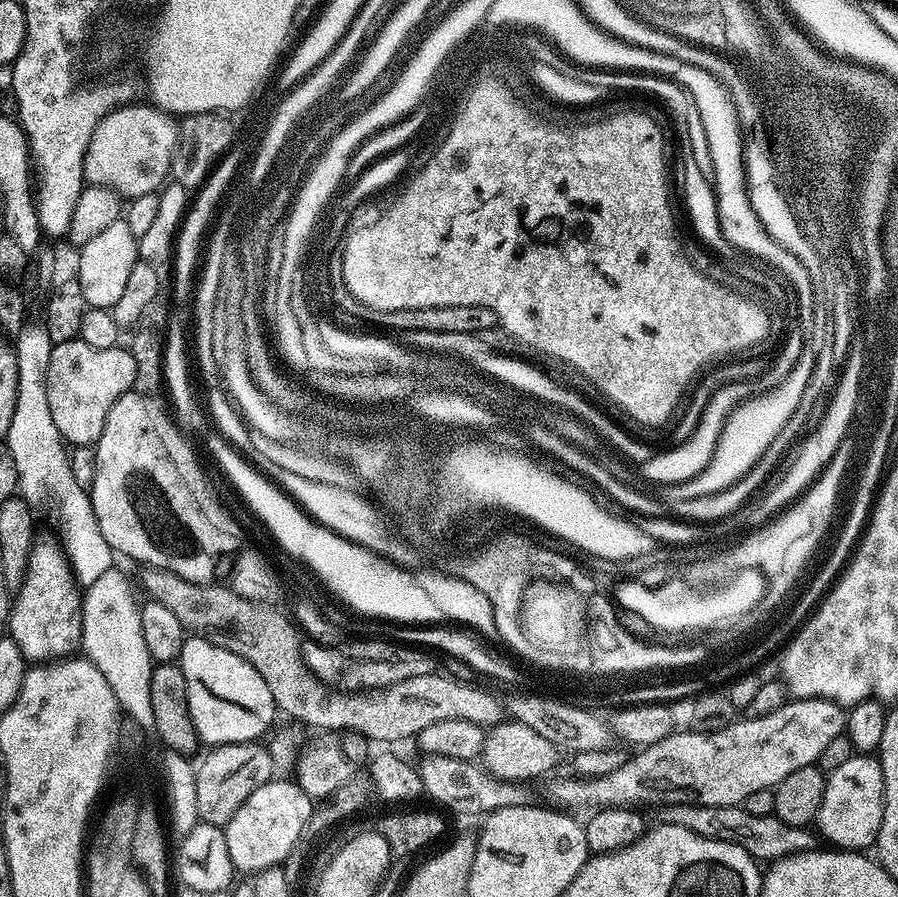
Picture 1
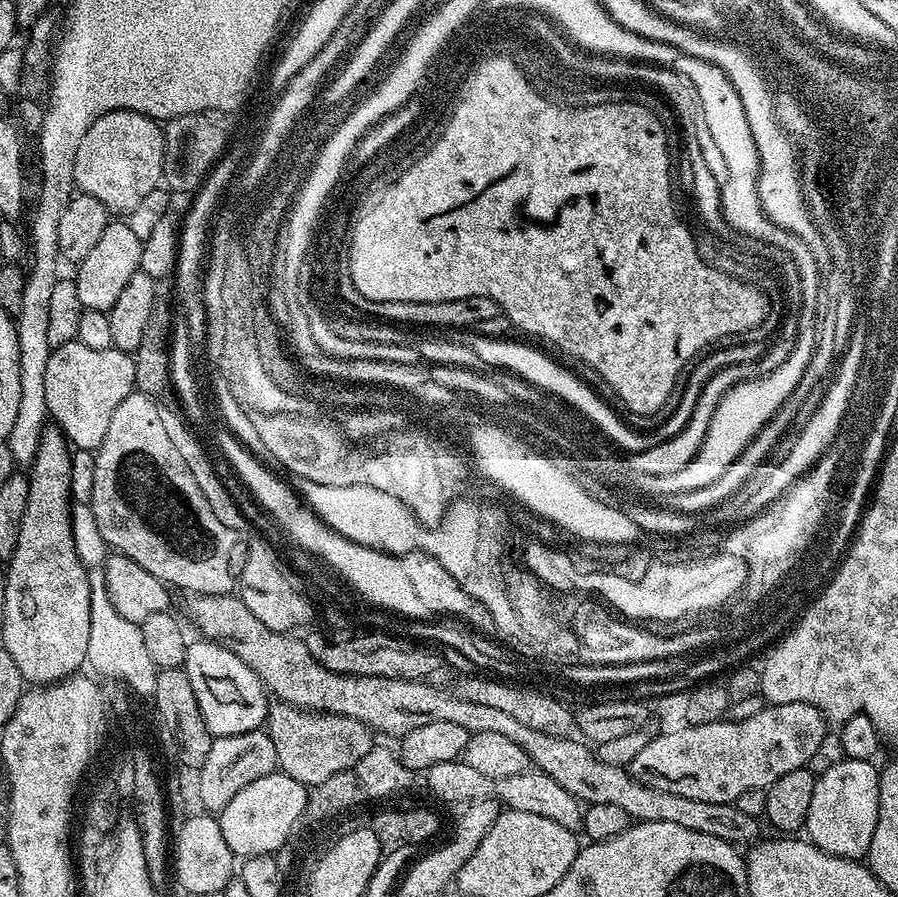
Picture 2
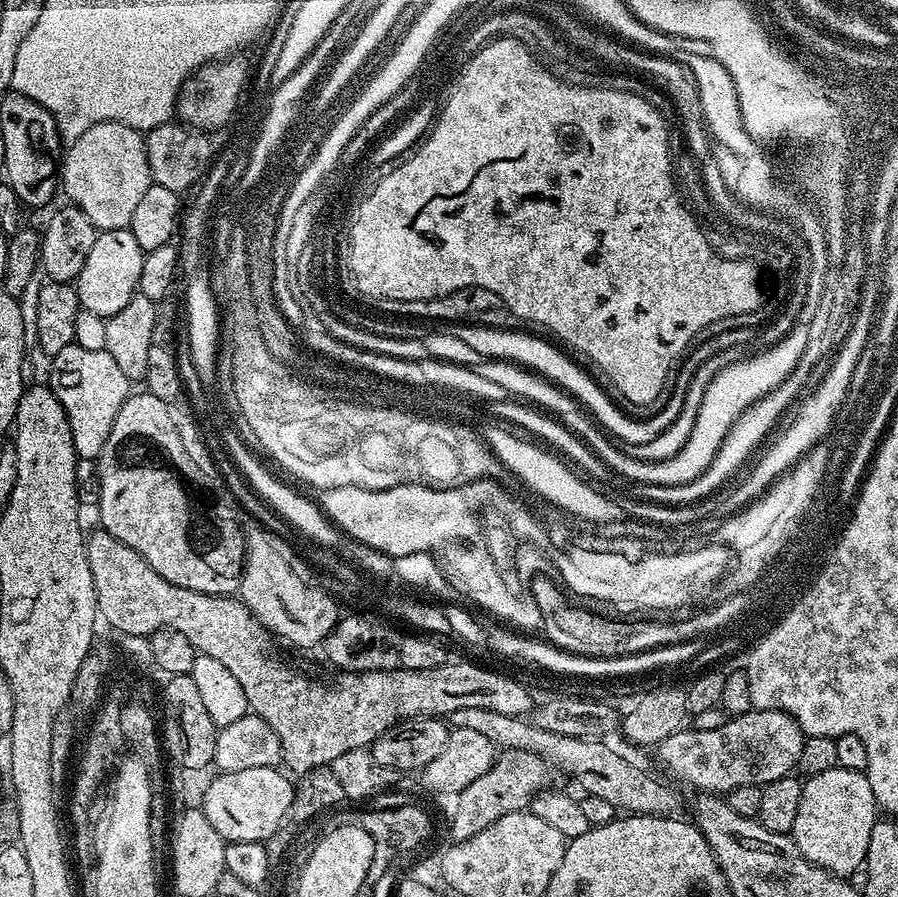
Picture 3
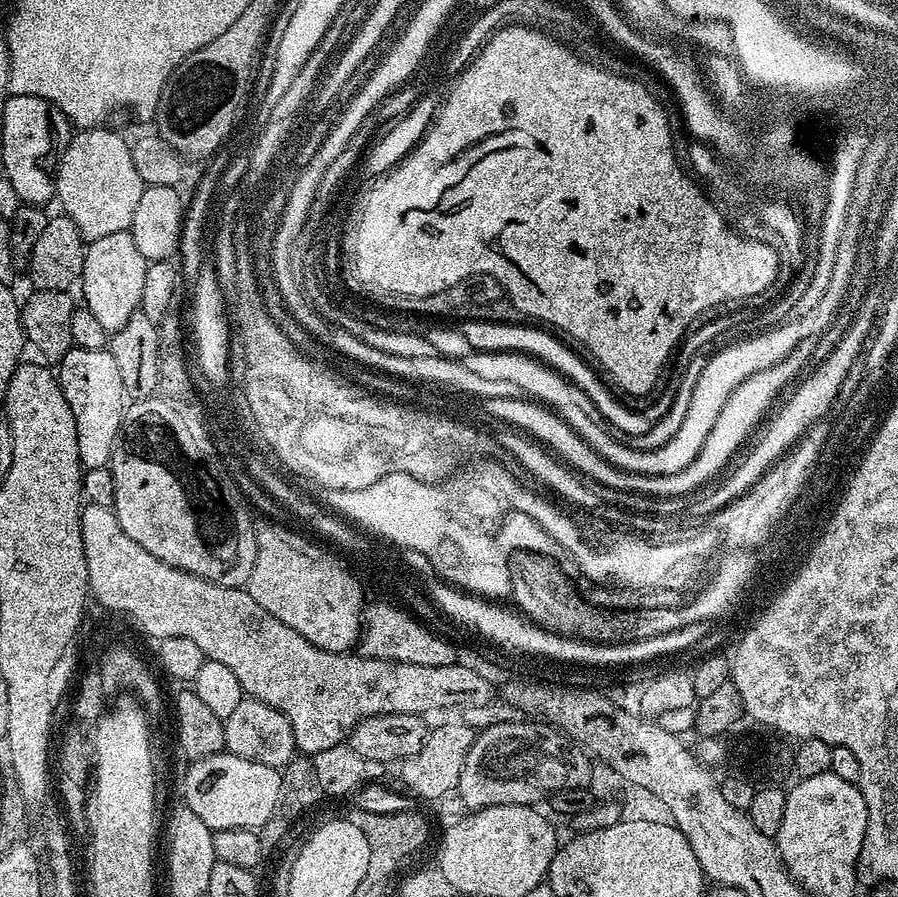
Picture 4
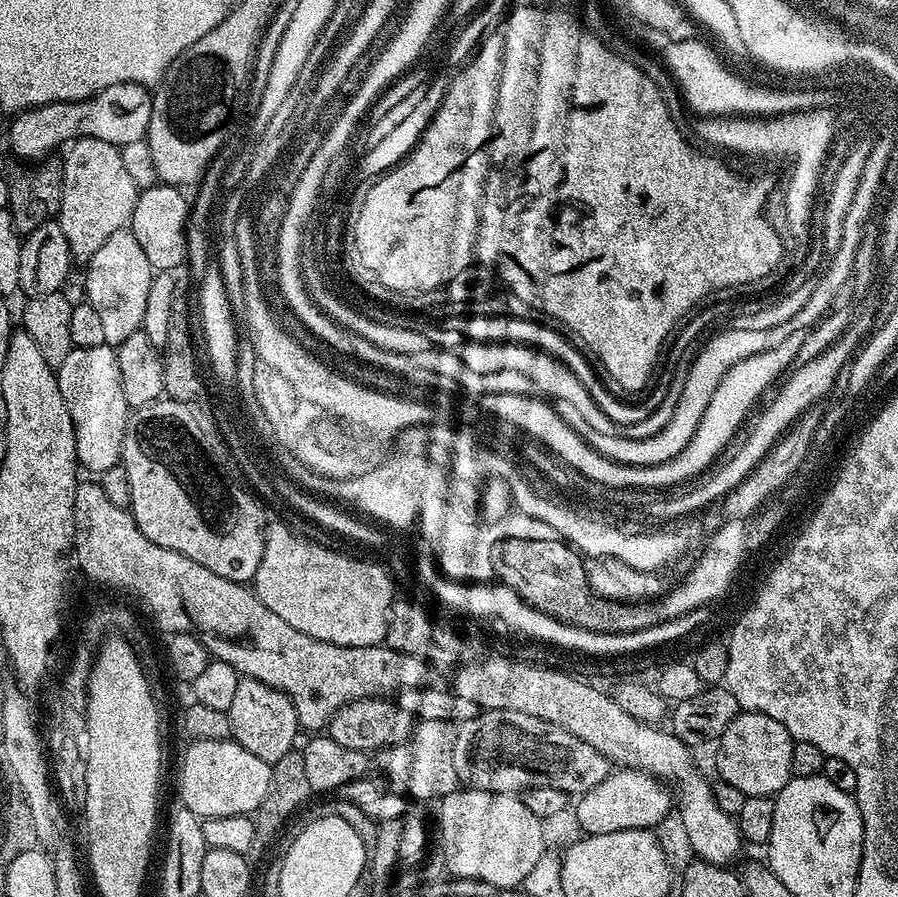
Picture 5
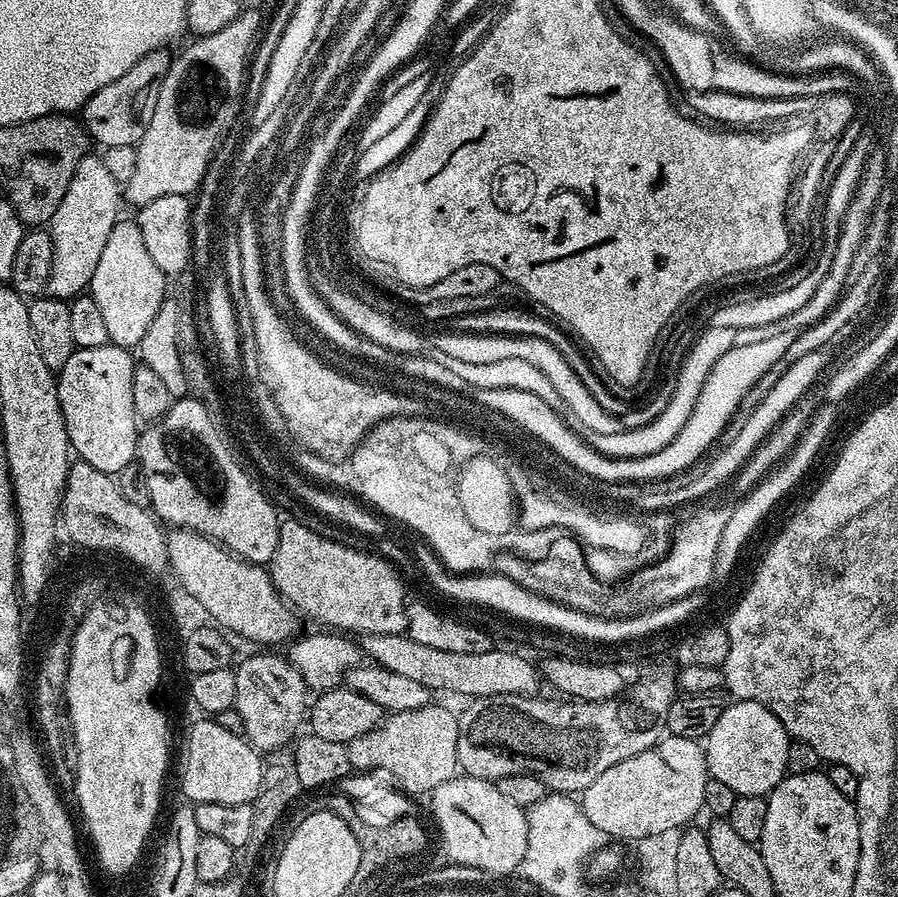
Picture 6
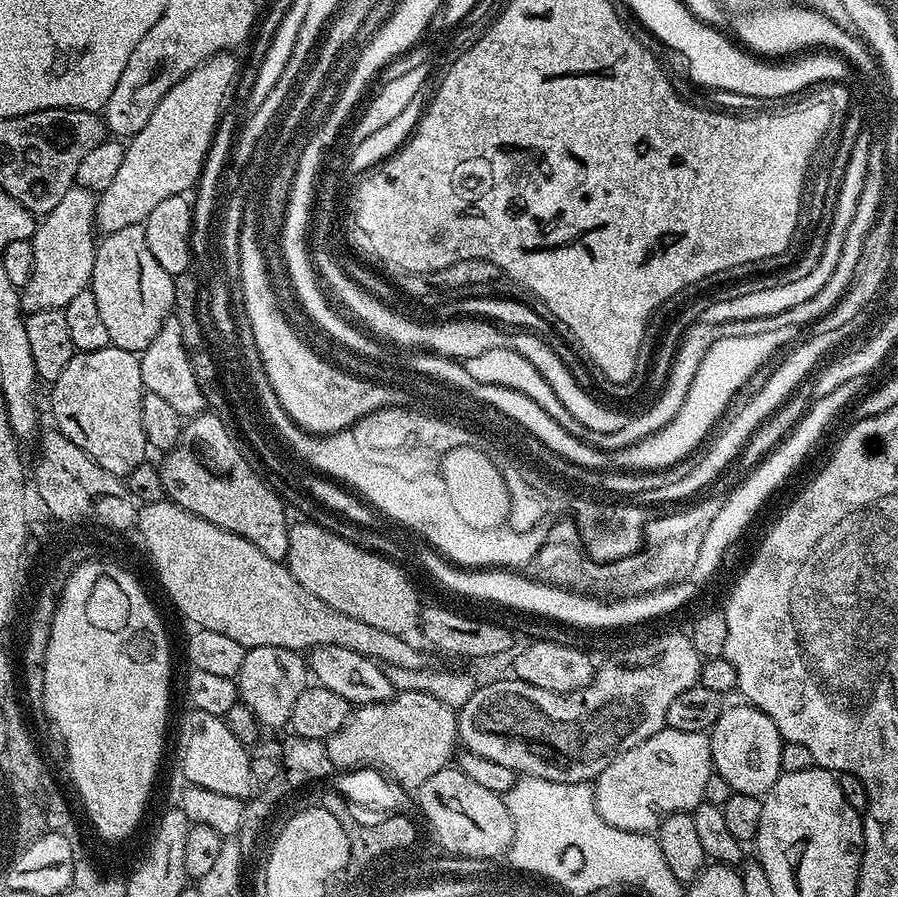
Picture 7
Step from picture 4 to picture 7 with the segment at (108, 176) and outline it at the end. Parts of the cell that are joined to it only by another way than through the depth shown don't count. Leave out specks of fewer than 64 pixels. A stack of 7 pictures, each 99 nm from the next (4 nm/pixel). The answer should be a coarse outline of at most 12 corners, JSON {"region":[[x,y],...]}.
{"region":[[73,186],[37,223],[25,313],[92,283],[97,197]]}

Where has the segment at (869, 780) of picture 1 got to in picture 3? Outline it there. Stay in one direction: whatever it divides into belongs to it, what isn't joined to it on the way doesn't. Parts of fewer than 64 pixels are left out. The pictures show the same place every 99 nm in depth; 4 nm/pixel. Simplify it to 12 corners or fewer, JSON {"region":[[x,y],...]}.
{"region":[[867,775],[807,777],[790,833],[810,863],[852,878],[878,819]]}

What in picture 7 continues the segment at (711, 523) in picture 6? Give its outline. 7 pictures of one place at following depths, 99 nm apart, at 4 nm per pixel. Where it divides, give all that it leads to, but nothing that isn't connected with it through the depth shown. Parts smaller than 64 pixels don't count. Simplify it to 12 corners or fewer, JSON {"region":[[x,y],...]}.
{"region":[[721,497],[649,519],[643,547],[600,563],[572,522],[551,529],[530,576],[609,601],[694,570]]}

